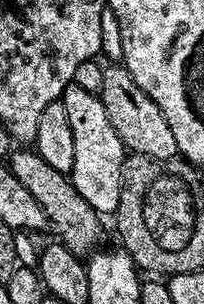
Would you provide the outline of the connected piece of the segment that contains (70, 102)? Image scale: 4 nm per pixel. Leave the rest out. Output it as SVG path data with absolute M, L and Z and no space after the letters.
M70 84L61 94L64 110L68 110L68 123L72 126L74 151L70 181L76 186L80 198L100 214L117 213L120 206L120 186L122 185L122 164L127 158L112 122L108 122L108 110L104 110L102 97L96 92L84 90L79 84Z

